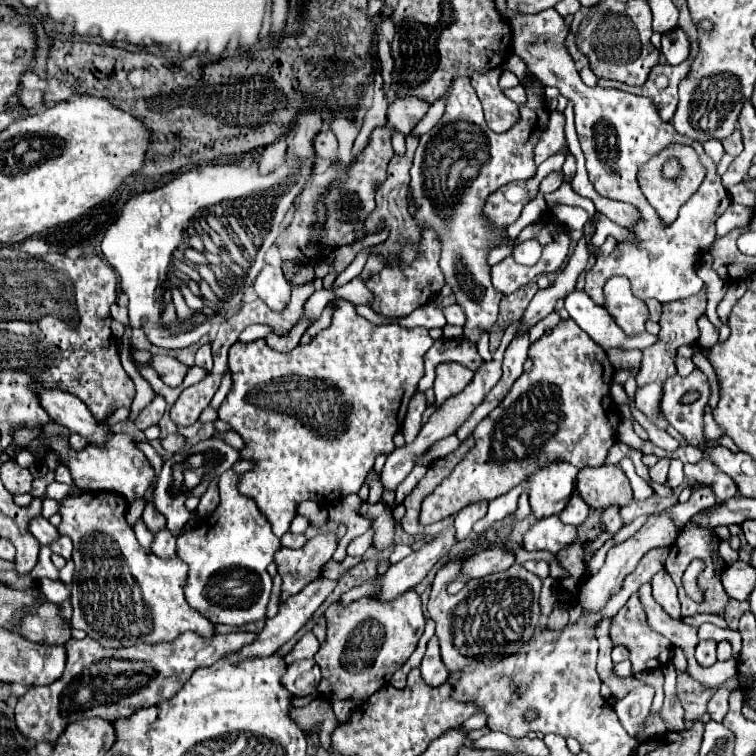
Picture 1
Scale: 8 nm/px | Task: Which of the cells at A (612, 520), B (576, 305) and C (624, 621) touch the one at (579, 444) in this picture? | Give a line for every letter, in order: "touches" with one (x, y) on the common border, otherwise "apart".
A: apart
B: touches (587, 333)
C: apart

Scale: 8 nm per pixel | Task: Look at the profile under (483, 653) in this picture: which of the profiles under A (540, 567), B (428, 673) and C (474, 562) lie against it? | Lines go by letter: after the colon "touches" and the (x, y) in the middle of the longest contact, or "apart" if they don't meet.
A: touches (532, 572)
B: touches (441, 655)
C: touches (471, 579)

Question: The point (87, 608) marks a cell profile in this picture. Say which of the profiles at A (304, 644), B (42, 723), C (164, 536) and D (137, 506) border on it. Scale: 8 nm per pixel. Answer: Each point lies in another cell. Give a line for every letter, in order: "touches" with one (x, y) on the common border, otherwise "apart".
A: apart
B: touches (148, 643)
C: touches (162, 557)
D: touches (126, 518)

